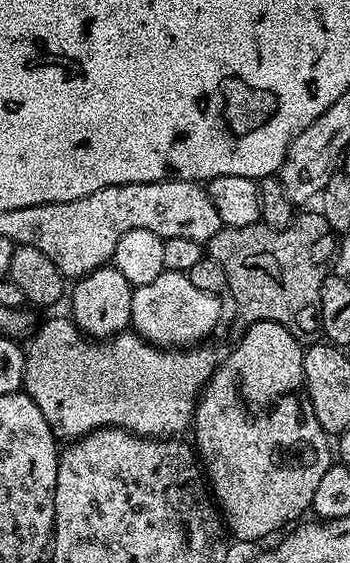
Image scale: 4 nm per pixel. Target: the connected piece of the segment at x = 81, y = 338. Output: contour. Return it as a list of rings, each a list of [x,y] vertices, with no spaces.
[[[68,317],[48,319],[39,327],[40,324],[26,343],[22,391],[29,395],[34,405],[38,405],[38,409],[42,409],[42,417],[46,417],[50,429],[60,441],[75,441],[100,427],[121,427],[123,431],[145,437],[183,436],[183,431],[187,432],[193,426],[201,392],[218,366],[216,351],[209,345],[165,349],[147,343],[135,333],[121,333],[111,339],[93,341]]]

